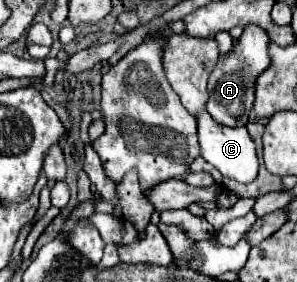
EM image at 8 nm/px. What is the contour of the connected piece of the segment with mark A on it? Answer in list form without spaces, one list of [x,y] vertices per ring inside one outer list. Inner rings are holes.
[[[256,24],[244,26],[242,36],[236,40],[232,50],[228,54],[220,56],[220,60],[208,80],[208,102],[206,102],[206,110],[210,112],[210,116],[216,122],[220,122],[224,126],[246,126],[252,104],[254,104],[256,76],[260,76],[260,72],[264,72],[264,68],[268,68],[268,64],[270,64],[270,56],[268,56],[270,42],[272,42],[272,38],[264,28],[260,28]]]

